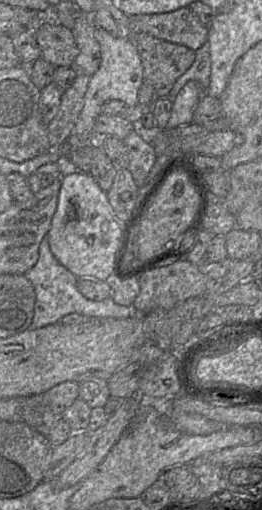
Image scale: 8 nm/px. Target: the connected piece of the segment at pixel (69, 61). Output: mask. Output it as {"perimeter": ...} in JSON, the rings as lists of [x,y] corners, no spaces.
{"perimeter":[[[42,21],[33,34],[43,60],[55,67],[73,65],[79,49],[68,24]]]}

